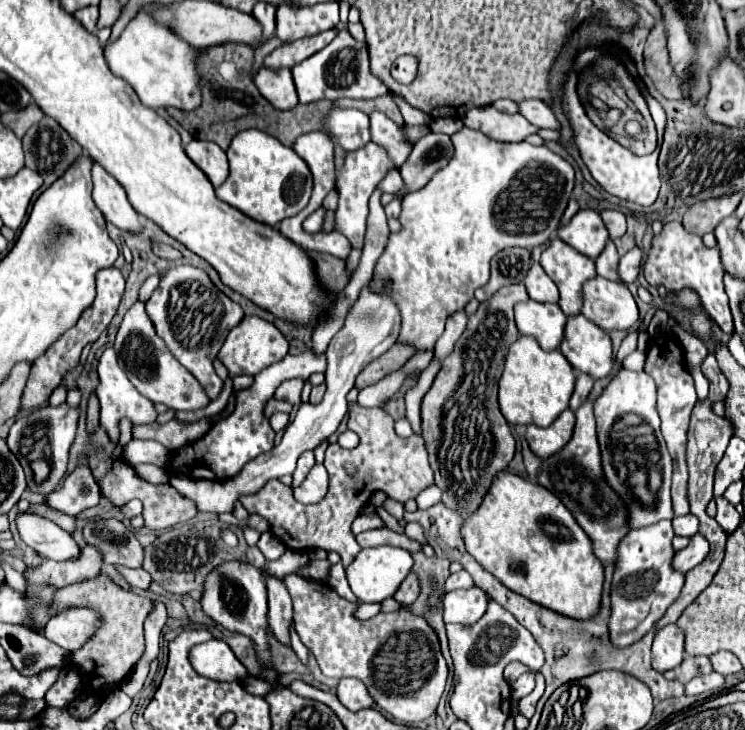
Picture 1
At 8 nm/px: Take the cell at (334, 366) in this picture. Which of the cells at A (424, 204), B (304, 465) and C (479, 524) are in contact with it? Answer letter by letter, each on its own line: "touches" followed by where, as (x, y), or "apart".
A: touches (395, 306)
B: touches (298, 458)
C: apart

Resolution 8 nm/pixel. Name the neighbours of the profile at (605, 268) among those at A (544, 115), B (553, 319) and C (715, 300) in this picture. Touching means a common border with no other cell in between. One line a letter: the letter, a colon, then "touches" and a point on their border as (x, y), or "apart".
A: apart
B: apart
C: apart

